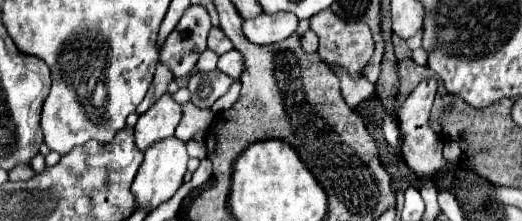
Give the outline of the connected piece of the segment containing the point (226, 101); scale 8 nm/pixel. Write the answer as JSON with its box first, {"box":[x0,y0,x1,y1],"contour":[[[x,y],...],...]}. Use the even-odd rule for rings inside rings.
{"box":[211,80,241,112],"contour":[[[235,80],[235,82],[231,84],[231,90],[229,90],[229,92],[225,92],[225,96],[221,96],[221,98],[211,106],[211,110],[213,110],[213,112],[229,110],[229,108],[235,104],[235,100],[239,98],[239,92],[241,92],[241,82],[239,82],[239,80]]]}

